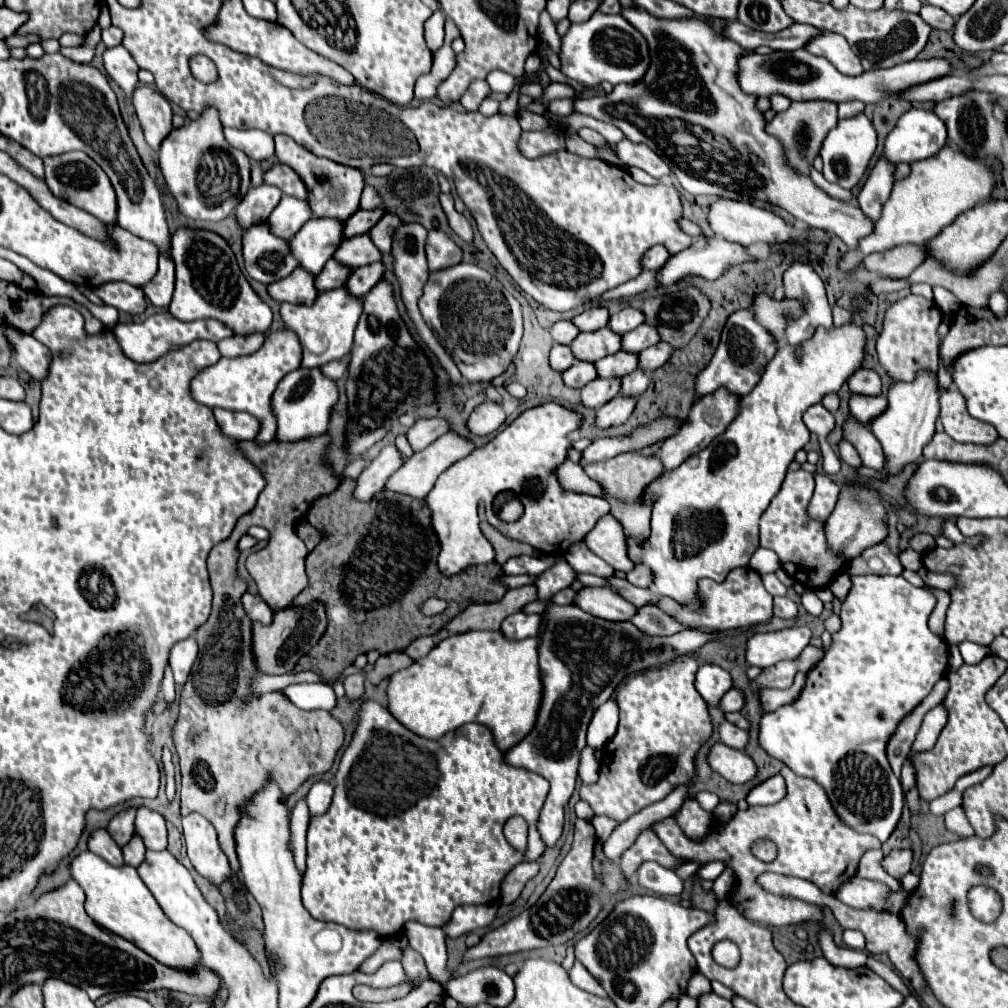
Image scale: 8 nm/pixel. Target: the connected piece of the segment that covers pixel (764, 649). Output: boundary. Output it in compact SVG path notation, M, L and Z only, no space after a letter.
M792 626L776 632L758 632L748 640L746 660L750 666L768 668L782 660L796 660L812 638L810 628Z

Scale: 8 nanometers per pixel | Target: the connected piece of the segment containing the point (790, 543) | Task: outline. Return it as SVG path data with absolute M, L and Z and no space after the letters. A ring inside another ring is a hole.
M803 469L790 470L786 474L786 480L782 484L782 490L776 494L776 498L770 502L766 512L760 518L760 546L770 548L778 554L782 570L792 578L792 570L800 574L804 580L802 584L808 590L826 588L834 576L846 566L844 556L836 556L828 548L826 536L824 536L824 524L818 520L812 520L806 512L808 502L812 498L815 482L812 473Z

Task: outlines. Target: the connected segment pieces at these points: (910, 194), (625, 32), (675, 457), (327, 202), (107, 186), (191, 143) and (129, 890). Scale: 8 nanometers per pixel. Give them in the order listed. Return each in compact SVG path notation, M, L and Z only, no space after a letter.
M944 144L936 158L910 164L910 174L894 184L890 198L882 206L882 216L876 220L874 232L860 240L860 246L842 258L840 268L848 272L856 268L864 256L872 252L884 252L896 244L926 244L938 236L944 226L952 224L958 214L970 210L978 202L988 200L994 186L996 176L990 164L970 158L962 150L954 150Z
M596 10L590 20L580 24L570 24L566 36L562 36L560 46L560 72L584 86L598 86L600 82L610 82L612 86L620 82L636 82L646 74L650 64L648 46L644 36L636 32L620 14L602 14Z
M716 392L716 396L704 396L704 400L698 400L692 406L692 412L688 416L688 424L684 424L684 428L680 428L680 432L672 438L668 438L658 452L658 458L664 466L664 470L658 474L666 474L672 472L674 468L678 468L686 458L690 458L692 454L704 450L704 446L708 446L716 436L720 436L726 430L726 424L730 424L738 412L738 396L728 396L726 392Z
M276 134L276 158L288 166L292 166L296 172L300 172L300 178L308 184L308 202L312 206L314 216L318 218L336 218L346 222L348 216L352 216L360 206L360 196L364 190L364 174L358 168L350 168L338 162L332 162L328 158L318 158L300 144L296 144L286 134Z
M66 152L66 154L58 154L58 156L46 156L44 158L44 170L46 170L46 184L52 188L54 196L60 196L64 200L68 200L70 204L76 204L78 208L90 212L92 216L96 216L98 220L102 220L104 224L114 222L116 220L116 192L108 180L108 176L104 174L104 170L100 170L100 166L84 152Z
M204 108L198 120L174 128L164 138L160 146L160 170L180 210L194 220L218 222L228 218L250 188L250 158L228 144L216 108Z
M134 834L134 838L122 848L122 852L128 866L124 864L120 868L110 866L106 860L102 860L92 852L82 852L72 860L70 866L72 878L86 892L88 916L96 920L100 926L104 926L106 930L126 938L140 950L148 952L160 964L176 970L188 970L188 972L196 970L200 966L200 952L196 942L184 928L168 920L168 916L162 912L162 908L156 904L154 896L146 888L146 884L140 880L140 876L136 876L136 866L144 860L144 852L146 852L142 838Z

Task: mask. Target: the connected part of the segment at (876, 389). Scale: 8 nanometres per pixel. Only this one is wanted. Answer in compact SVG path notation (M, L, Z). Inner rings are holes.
M860 368L850 380L848 388L852 394L864 394L864 396L880 396L882 386L880 386L880 376L874 370Z

